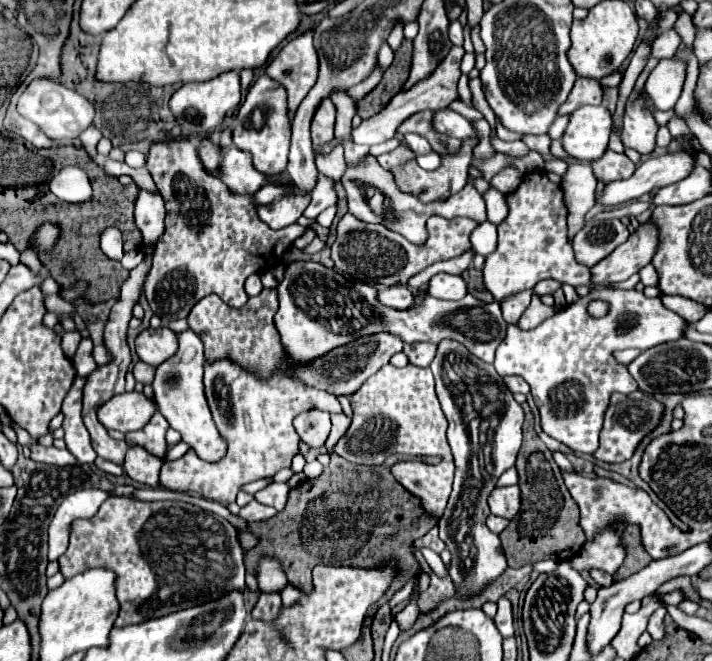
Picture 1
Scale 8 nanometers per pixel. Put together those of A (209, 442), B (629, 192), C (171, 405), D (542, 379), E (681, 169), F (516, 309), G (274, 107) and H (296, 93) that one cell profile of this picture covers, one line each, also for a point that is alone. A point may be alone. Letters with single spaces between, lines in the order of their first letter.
A C
B E
D
F
G
H

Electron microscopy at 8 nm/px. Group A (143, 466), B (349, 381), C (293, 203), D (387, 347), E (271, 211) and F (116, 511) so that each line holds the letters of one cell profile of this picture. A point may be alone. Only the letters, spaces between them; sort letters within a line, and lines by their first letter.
A
B D
C E
F

